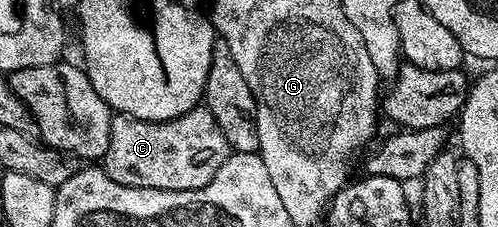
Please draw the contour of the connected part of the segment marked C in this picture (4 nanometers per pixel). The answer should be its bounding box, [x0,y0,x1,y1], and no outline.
[102,108,230,190]

